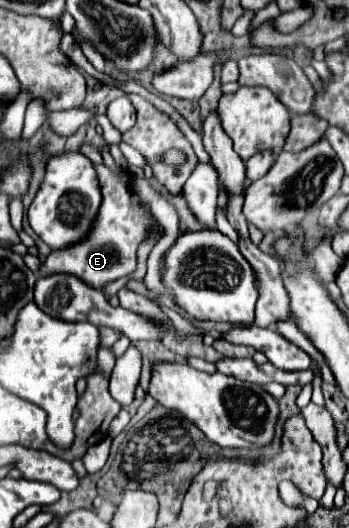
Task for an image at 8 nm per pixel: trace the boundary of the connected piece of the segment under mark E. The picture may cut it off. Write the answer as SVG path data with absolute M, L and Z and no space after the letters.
M97 166L101 192L103 192L103 204L101 214L97 216L97 222L93 224L93 234L89 234L89 240L79 242L77 246L69 246L65 250L53 250L45 264L39 268L39 278L45 278L49 274L73 274L75 278L87 282L93 288L103 288L105 284L119 280L131 270L135 270L137 262L137 246L145 236L145 230L151 228L155 222L149 218L143 210L133 208L129 202L129 178L117 176L107 166Z

